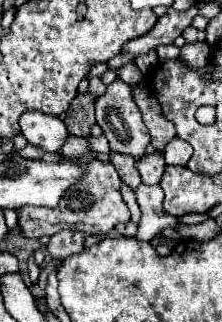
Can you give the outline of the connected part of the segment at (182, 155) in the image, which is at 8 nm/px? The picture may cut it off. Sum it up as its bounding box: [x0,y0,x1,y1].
[163,137,193,165]

